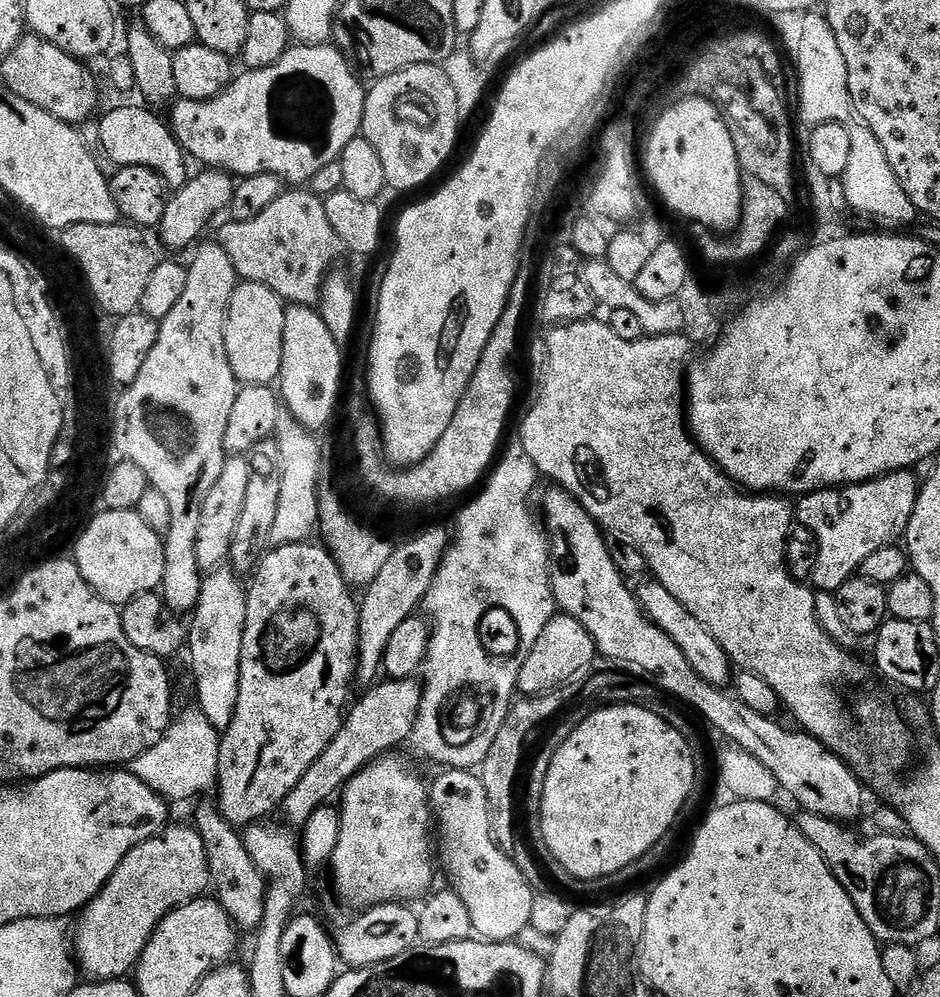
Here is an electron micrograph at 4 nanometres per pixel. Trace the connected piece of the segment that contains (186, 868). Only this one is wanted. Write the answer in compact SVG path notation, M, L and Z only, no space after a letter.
M165 827L160 835L134 846L134 850L130 850L130 854L122 858L118 870L114 870L104 889L79 913L80 925L74 928L74 952L78 957L79 971L83 975L85 972L89 981L127 977L140 961L142 950L146 950L146 944L150 942L162 918L166 918L166 914L170 914L178 906L189 904L209 891L209 872L202 837L195 827L172 827Z

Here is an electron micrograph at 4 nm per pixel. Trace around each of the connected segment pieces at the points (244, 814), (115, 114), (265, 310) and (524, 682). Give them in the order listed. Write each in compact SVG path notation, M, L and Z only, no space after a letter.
M305 542L302 544L282 544L273 547L272 552L265 551L259 557L258 563L251 573L250 583L247 585L248 601L246 602L246 626L242 638L242 658L240 659L240 685L238 686L238 706L234 710L234 718L230 726L220 737L220 753L218 754L218 807L221 814L233 826L247 826L268 818L272 811L283 805L287 795L294 790L294 786L302 781L306 770L317 762L319 756L326 750L328 744L333 742L344 724L346 713L350 707L348 691L352 688L352 679L358 676L356 651L358 650L358 630L360 629L360 609L357 597L352 597L349 584L342 578L336 560L328 549L319 543Z
M137 105L114 108L101 120L98 138L102 148L115 167L146 166L159 174L169 191L176 191L190 178L186 154L165 121L163 123L149 107Z
M245 280L237 283L224 319L226 354L237 381L245 384L275 385L282 370L282 329L285 325L285 301L270 286Z
M557 614L550 622L546 622L546 630L542 630L538 642L534 642L534 650L523 653L520 661L520 673L516 679L517 689L524 696L541 696L565 682L575 681L576 675L583 668L593 667L592 659L597 659L596 643L590 638L586 626L573 616Z

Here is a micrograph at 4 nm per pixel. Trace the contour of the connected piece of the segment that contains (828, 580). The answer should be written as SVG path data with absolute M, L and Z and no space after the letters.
M901 470L889 472L876 480L868 480L865 484L850 484L838 488L826 488L819 492L810 492L799 497L800 505L794 508L794 516L804 528L809 528L816 535L820 549L816 552L816 565L812 568L813 589L836 593L842 585L860 571L860 564L874 554L874 550L882 550L882 546L896 544L908 529L910 514L914 514L916 500L920 496L921 481L915 471Z

